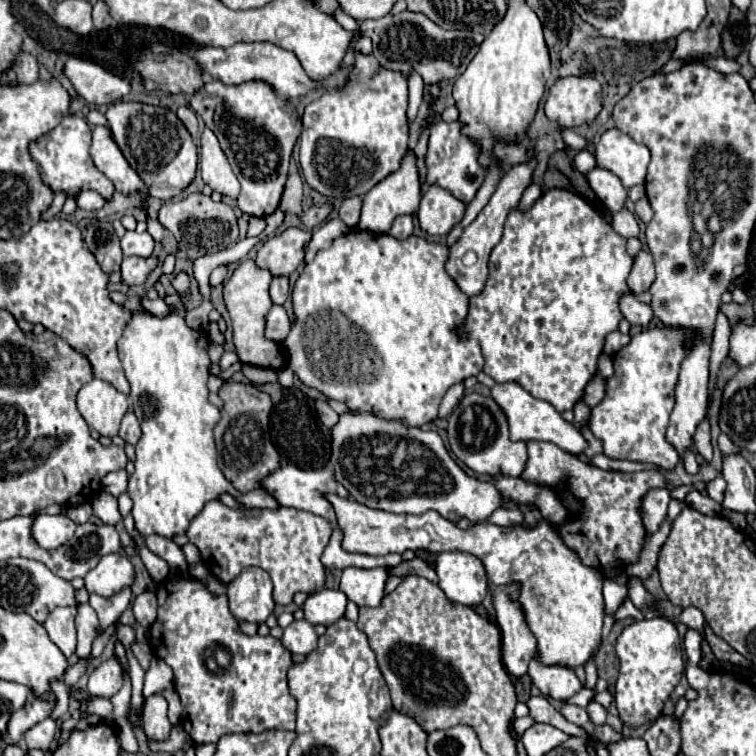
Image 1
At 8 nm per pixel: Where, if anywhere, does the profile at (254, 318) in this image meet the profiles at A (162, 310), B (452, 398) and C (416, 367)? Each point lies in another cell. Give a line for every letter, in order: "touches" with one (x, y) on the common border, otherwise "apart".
A: apart
B: apart
C: touches (286, 353)

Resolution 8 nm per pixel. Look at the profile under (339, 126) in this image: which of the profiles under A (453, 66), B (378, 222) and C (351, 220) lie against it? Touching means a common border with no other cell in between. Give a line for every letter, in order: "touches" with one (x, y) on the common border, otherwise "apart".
A: touches (387, 68)
B: touches (387, 174)
C: touches (353, 196)

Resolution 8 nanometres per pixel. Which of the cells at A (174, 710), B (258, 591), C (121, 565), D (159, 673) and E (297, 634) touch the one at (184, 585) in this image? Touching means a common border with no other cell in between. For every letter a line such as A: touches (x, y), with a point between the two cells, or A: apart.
A: touches (180, 702)
B: touches (229, 610)
C: apart
D: touches (168, 666)
E: touches (285, 646)

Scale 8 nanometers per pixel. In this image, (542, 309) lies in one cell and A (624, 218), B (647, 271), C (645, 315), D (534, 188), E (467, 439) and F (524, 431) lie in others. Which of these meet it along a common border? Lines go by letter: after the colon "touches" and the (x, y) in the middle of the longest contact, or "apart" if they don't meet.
A: touches (616, 231)
B: touches (628, 275)
C: touches (619, 304)
D: touches (532, 205)
E: apart
F: touches (531, 394)

